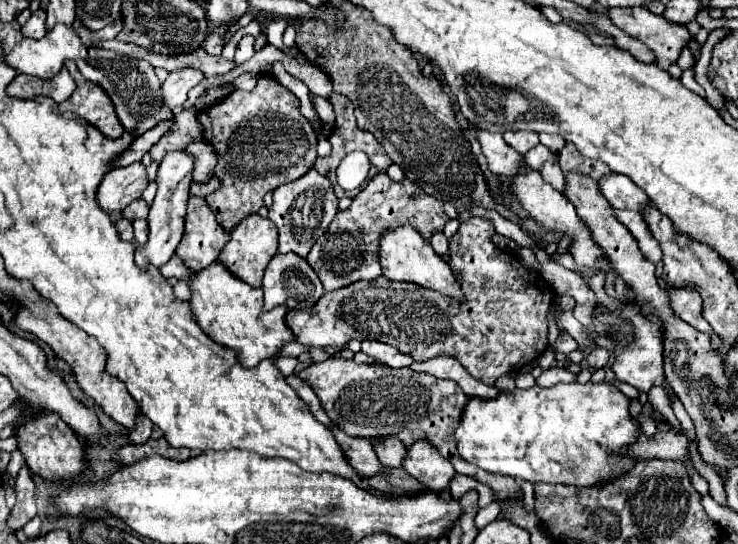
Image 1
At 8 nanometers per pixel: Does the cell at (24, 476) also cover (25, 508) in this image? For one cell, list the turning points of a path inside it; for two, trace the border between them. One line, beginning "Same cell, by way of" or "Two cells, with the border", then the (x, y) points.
Same cell, by way of (31, 492)

